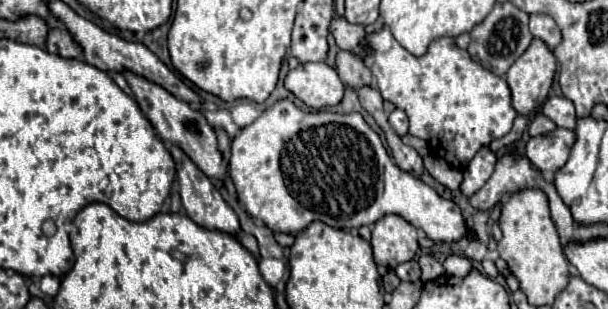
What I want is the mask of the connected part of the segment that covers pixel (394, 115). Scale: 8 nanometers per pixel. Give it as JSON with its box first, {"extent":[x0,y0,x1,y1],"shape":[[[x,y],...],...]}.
{"extent":[389,110,409,136],"shape":[[[393,110],[389,114],[389,124],[395,128],[395,132],[399,136],[405,136],[409,132],[409,118],[407,118],[407,114],[403,110]]]}

